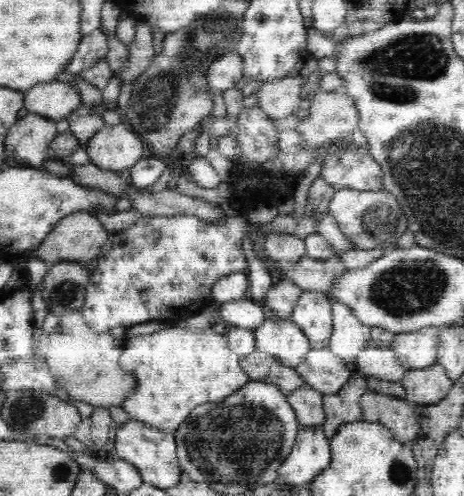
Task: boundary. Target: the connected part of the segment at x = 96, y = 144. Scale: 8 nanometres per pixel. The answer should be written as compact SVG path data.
M123 122L101 128L84 148L89 162L116 172L132 167L144 153L143 139Z

